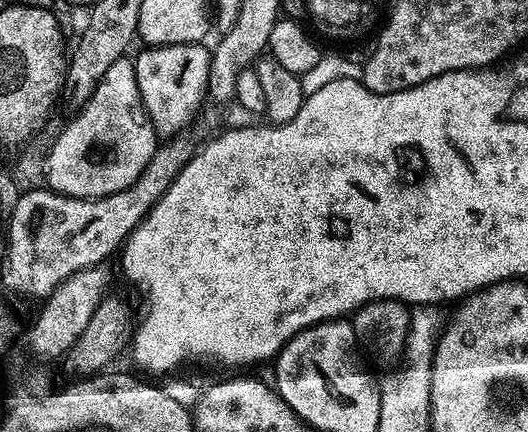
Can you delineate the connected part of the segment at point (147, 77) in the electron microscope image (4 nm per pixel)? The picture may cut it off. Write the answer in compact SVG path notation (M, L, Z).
M195 43L193 45L156 45L153 47L143 48L143 53L139 57L133 58L134 70L136 71L136 83L140 87L140 95L142 96L142 102L147 111L150 112L150 119L154 123L154 130L160 135L173 135L180 132L181 129L185 129L191 121L194 120L196 114L203 108L204 98L207 96L206 84L208 83L208 75L210 74L210 54L209 48L205 49L205 44Z

